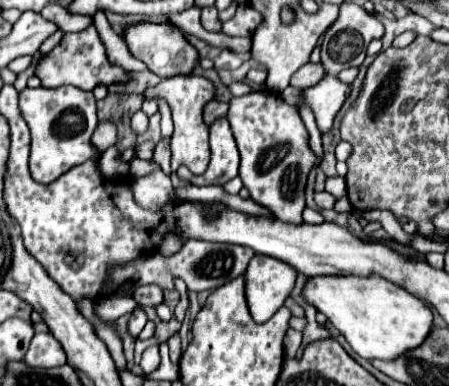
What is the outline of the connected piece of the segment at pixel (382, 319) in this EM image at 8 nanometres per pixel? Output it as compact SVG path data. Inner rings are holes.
M377 275L311 277L303 287L303 297L311 307L323 313L333 323L333 327L345 335L353 351L365 359L391 361L405 351L419 347L433 329L433 315L425 301Z

